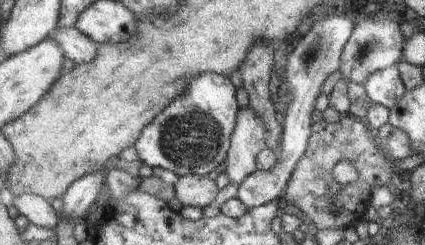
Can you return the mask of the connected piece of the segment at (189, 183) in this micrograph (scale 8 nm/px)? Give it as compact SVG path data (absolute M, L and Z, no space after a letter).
M181 175L177 180L176 199L182 207L197 207L211 205L219 192L214 180L205 176Z

